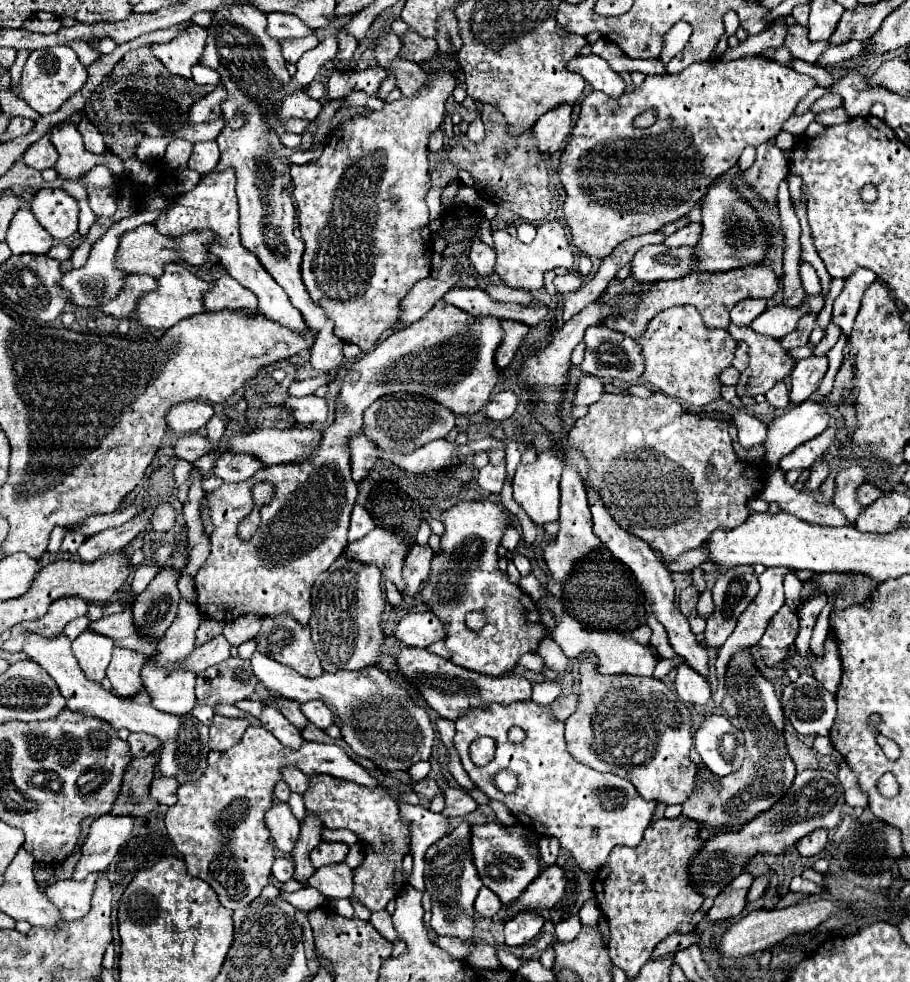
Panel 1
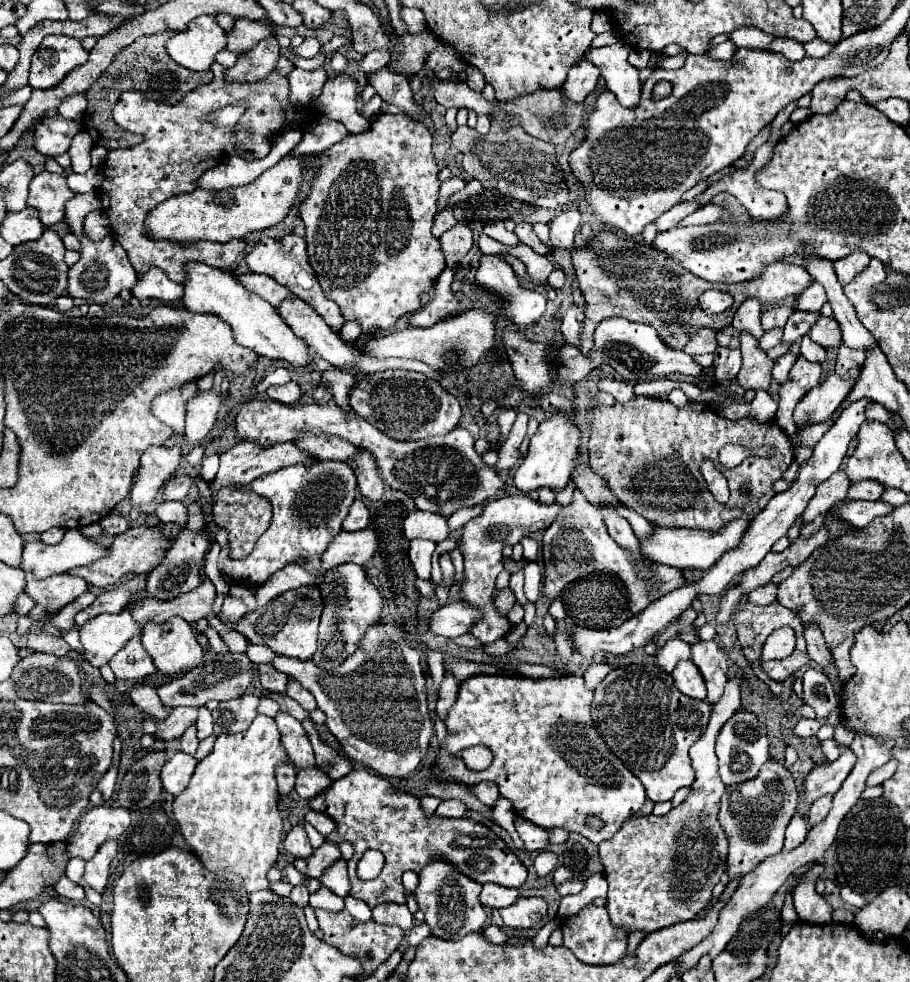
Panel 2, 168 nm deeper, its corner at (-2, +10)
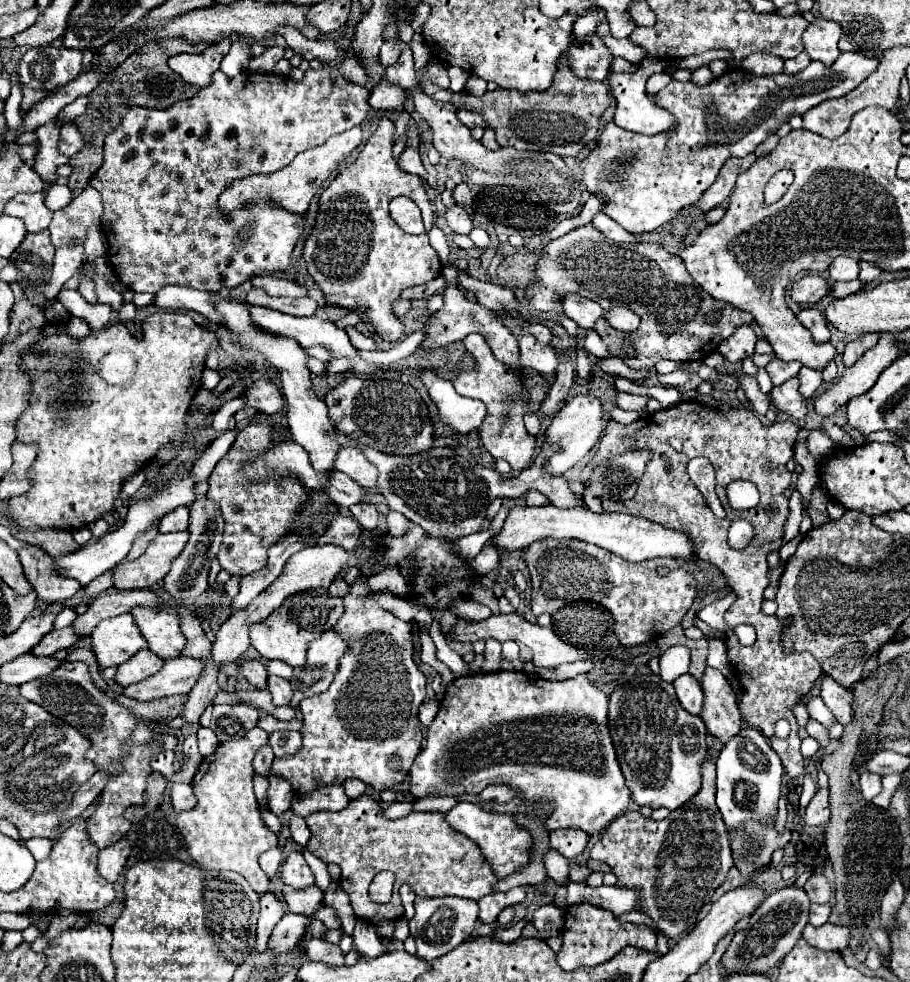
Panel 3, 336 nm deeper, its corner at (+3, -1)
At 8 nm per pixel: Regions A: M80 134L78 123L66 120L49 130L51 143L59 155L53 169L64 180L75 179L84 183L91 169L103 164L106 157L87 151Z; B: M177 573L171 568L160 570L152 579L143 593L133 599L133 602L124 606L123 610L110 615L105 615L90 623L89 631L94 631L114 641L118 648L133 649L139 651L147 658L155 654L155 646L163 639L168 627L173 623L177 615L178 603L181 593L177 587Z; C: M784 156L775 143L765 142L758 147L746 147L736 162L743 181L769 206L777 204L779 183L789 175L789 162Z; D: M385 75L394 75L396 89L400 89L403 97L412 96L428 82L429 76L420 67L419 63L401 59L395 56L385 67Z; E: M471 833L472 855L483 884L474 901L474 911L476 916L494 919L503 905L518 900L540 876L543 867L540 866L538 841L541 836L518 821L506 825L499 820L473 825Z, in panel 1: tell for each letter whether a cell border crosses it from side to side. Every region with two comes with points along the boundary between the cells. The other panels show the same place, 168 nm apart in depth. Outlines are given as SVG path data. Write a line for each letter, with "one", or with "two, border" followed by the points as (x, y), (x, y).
A: one
B: two, border (129, 604), (132, 624), (136, 631), (154, 646)
C: two, border (756, 147), (753, 163), (740, 173)
D: one
E: two, border (483, 886), (485, 885), (503, 904)

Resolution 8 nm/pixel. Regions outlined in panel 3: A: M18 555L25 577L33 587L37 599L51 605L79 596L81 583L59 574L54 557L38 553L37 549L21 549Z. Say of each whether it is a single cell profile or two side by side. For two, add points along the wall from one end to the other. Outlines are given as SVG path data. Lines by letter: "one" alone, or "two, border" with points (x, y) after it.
A: one

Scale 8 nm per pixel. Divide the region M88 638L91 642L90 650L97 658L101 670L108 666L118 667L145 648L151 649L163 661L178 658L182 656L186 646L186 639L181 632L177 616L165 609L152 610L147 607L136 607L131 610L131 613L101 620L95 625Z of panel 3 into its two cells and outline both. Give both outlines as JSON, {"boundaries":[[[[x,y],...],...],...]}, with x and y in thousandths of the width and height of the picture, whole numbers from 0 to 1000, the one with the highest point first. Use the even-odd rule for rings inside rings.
{"boundaries":[[[[149,618],[144,627],[162,653],[163,661],[184,673],[200,668],[204,651],[192,625],[181,621]]],[[[143,624],[111,631],[97,648],[109,680],[140,674],[151,664],[163,660]]]]}

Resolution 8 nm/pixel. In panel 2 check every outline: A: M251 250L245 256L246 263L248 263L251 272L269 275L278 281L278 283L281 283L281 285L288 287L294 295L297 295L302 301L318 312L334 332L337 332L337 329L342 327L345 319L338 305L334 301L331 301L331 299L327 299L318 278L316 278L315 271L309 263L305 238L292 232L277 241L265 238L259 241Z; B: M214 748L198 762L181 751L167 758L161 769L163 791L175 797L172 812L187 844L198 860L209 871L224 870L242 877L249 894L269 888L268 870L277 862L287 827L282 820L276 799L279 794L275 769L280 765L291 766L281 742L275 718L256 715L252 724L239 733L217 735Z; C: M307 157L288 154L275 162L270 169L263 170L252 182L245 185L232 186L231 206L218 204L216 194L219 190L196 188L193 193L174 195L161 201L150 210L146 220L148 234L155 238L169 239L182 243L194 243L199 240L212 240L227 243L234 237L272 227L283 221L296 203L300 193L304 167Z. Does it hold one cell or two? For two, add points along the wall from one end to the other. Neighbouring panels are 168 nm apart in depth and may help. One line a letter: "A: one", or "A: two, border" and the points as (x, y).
A: one
B: two, border (199, 762), (194, 767), (187, 785), (175, 798)
C: one

